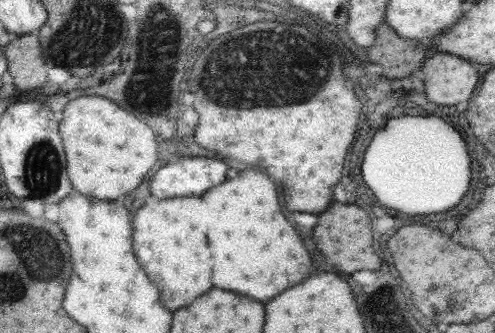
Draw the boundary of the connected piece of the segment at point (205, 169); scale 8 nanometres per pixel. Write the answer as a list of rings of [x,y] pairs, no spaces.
[[[179,158],[175,164],[167,164],[159,168],[153,174],[151,180],[151,194],[159,200],[173,198],[175,196],[201,196],[205,190],[225,182],[225,170],[227,166],[221,160],[209,160],[209,158]]]

